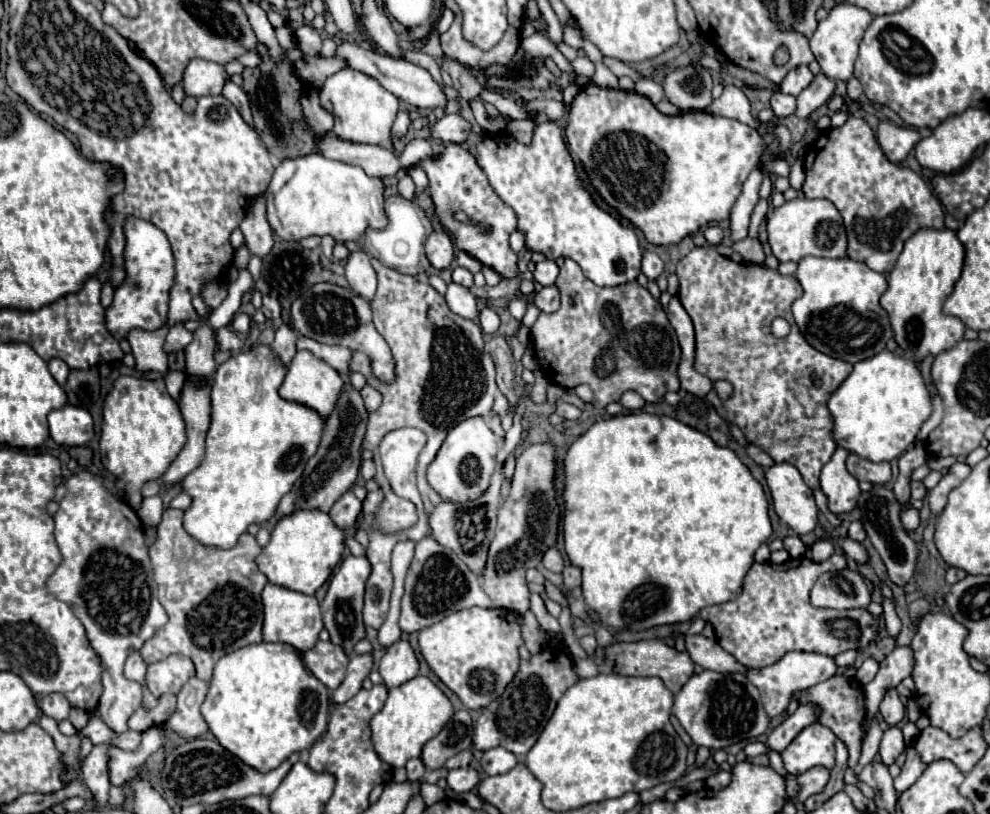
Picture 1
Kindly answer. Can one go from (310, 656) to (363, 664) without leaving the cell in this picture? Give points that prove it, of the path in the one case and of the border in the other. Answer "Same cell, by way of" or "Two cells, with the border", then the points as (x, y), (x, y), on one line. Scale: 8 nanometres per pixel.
Two cells, with the border (330, 691), (333, 691), (335, 690), (335, 688), (338, 688), (341, 685), (341, 682), (343, 682), (347, 671), (347, 666), (349, 665), (350, 657)

